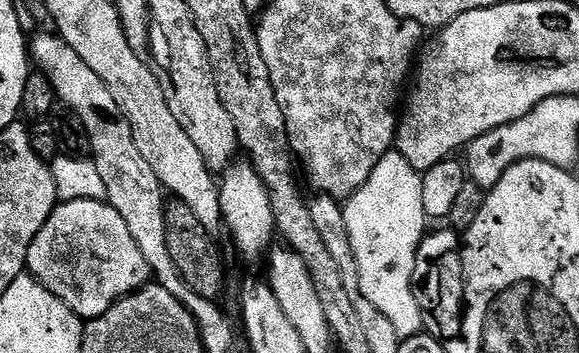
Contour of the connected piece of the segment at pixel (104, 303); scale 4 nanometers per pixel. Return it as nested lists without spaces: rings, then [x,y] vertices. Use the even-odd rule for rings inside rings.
[[[97,198],[60,201],[33,244],[29,244],[26,269],[84,320],[109,312],[112,304],[148,285],[153,278],[141,248],[137,248],[137,240],[133,240],[125,220],[121,220],[121,212]]]

